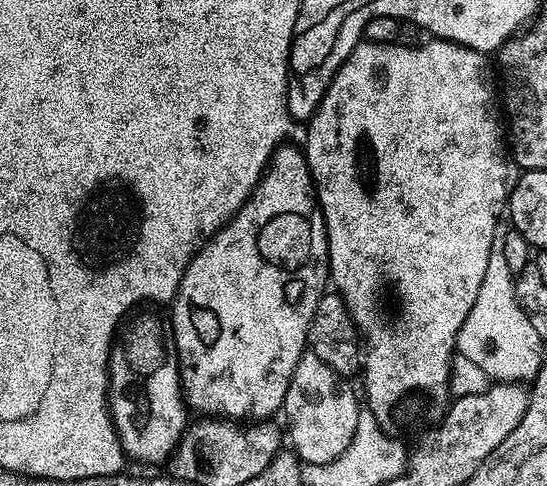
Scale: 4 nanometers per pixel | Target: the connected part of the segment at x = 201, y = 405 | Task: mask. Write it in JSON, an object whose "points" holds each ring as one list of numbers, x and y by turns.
{"points":[[283,145,277,147,274,155,267,165,262,179,254,187,254,191,246,199,246,204,240,208,233,219,228,220,223,227,206,240,194,259,184,269,184,277,178,286,178,294,172,300,174,312,168,318,172,328,174,347,178,351,178,372,182,378,182,393,191,412,199,411,202,417,225,417,235,421,266,421,283,410,288,393,288,385,292,381,292,373,308,347,310,334,310,322,316,313,316,305,322,300,322,296,328,287,330,277,330,258,328,257,328,237,322,210,318,204,318,195,314,192,314,182,308,169,303,148]]}

